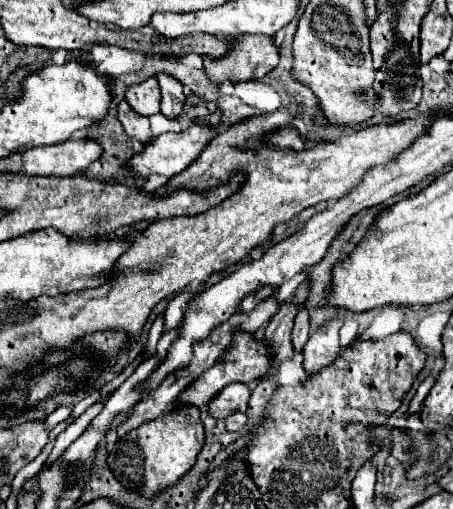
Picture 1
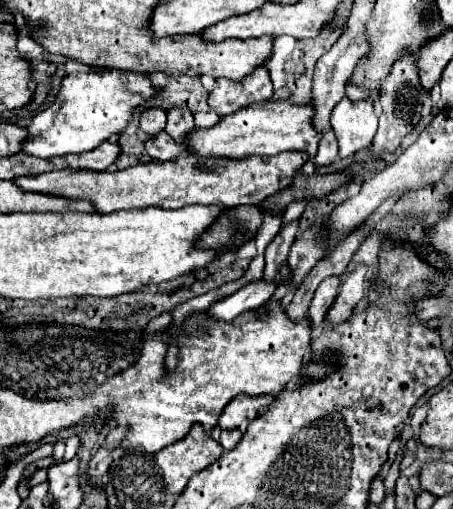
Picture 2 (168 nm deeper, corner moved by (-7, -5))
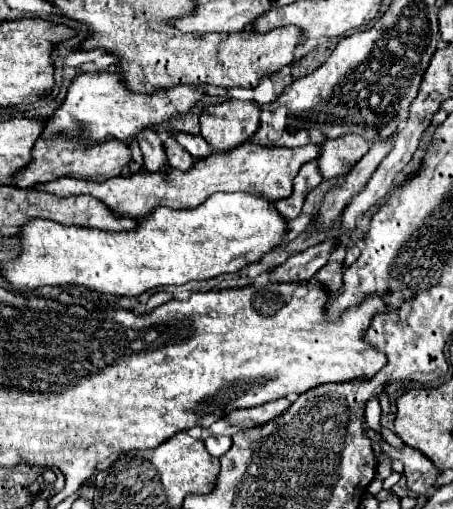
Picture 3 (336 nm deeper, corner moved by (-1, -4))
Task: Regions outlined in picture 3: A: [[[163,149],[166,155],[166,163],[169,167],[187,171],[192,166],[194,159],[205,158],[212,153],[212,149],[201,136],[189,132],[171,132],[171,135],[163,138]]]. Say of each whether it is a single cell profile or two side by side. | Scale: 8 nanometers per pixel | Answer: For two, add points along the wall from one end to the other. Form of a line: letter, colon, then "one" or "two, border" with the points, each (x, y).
A: two, border (169, 136), (182, 147), (193, 159)

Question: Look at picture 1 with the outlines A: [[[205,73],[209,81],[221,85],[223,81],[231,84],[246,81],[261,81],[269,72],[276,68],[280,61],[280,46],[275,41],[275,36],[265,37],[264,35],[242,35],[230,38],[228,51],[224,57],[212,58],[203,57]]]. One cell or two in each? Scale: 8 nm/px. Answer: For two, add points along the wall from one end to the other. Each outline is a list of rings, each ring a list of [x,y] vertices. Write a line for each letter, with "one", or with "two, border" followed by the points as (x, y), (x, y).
A: one

